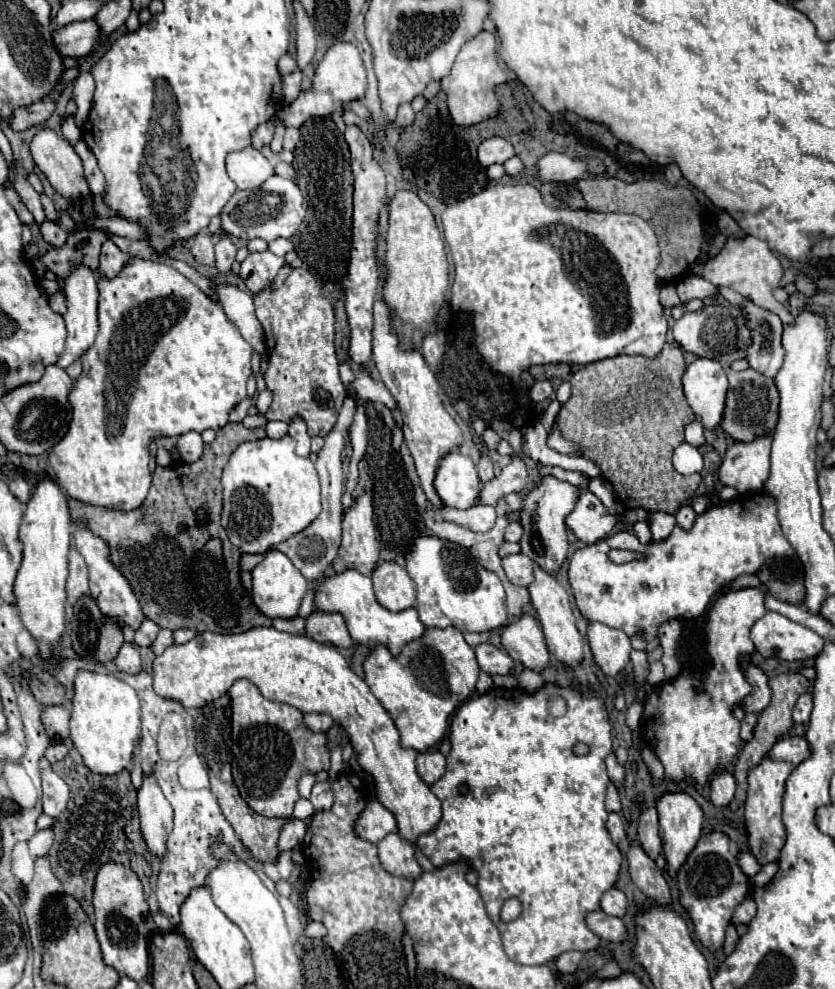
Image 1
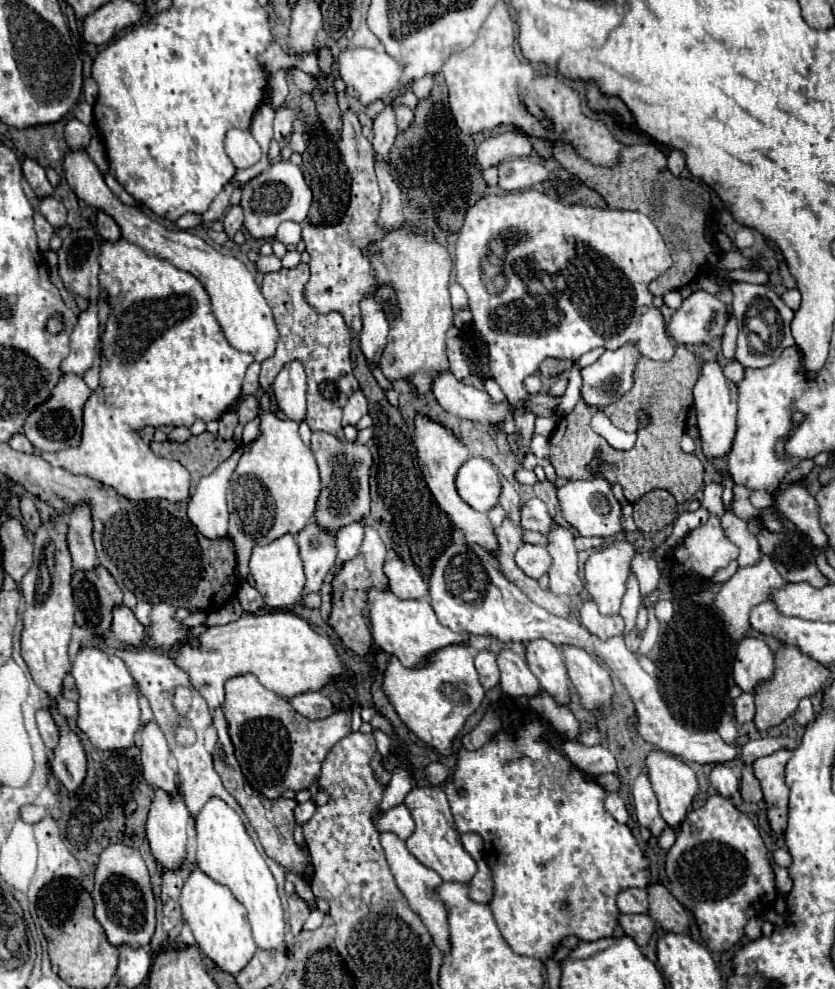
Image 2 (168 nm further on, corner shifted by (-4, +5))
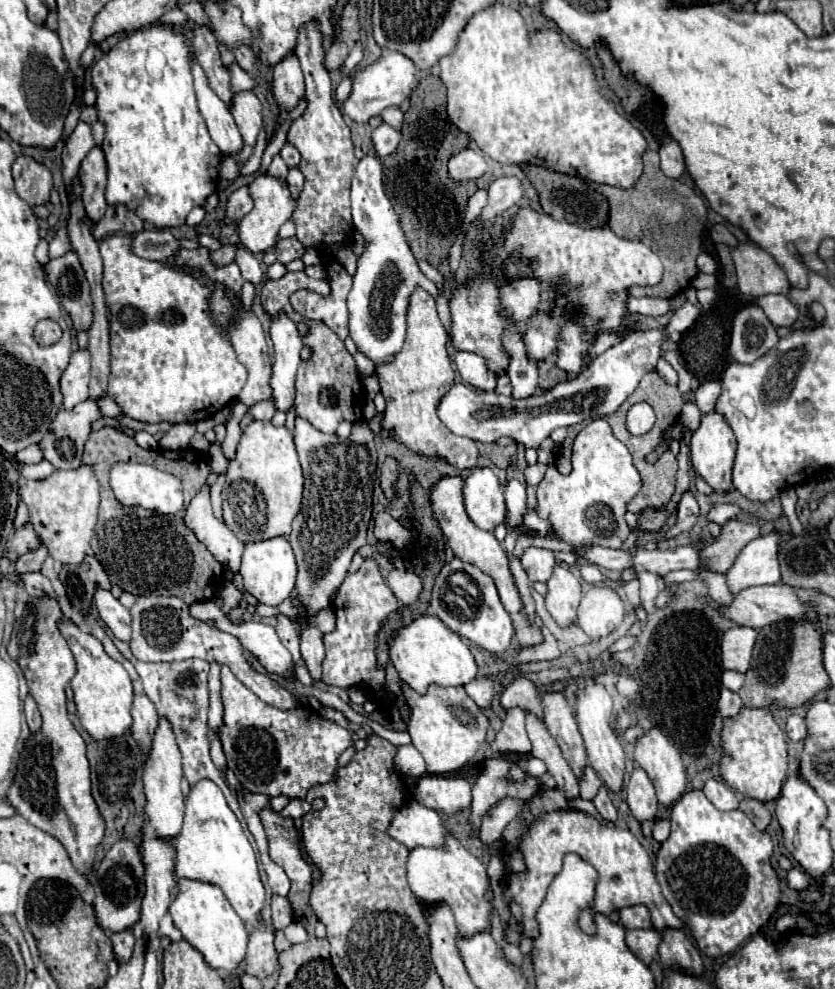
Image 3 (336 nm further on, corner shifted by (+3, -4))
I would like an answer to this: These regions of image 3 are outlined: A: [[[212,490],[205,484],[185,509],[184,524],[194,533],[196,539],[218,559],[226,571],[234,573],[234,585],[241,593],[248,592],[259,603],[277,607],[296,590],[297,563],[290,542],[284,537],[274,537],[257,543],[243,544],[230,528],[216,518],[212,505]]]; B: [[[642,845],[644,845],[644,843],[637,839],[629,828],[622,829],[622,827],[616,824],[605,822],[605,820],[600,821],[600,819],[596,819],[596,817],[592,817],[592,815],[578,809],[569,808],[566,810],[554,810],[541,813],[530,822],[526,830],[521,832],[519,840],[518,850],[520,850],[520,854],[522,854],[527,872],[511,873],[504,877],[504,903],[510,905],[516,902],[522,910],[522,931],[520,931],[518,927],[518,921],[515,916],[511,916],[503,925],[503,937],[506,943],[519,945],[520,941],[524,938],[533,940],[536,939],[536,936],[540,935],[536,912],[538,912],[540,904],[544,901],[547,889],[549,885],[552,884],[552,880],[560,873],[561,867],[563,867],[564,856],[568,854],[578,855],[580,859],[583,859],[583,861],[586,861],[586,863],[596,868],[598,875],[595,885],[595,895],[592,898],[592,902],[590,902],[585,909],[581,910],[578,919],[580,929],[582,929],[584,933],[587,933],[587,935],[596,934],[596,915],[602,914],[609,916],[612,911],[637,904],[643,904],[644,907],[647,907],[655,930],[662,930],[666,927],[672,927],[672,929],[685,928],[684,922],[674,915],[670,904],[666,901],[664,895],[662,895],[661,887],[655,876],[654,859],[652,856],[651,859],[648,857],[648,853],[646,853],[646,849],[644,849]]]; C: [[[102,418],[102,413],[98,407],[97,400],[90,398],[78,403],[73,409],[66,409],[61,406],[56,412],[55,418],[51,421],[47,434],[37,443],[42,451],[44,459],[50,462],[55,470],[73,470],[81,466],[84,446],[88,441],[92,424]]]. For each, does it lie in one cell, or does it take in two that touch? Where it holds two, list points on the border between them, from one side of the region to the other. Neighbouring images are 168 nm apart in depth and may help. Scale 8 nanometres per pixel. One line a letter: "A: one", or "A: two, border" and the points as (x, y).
A: two, border (245, 544), (238, 567), (238, 574), (245, 590)
B: one
C: one

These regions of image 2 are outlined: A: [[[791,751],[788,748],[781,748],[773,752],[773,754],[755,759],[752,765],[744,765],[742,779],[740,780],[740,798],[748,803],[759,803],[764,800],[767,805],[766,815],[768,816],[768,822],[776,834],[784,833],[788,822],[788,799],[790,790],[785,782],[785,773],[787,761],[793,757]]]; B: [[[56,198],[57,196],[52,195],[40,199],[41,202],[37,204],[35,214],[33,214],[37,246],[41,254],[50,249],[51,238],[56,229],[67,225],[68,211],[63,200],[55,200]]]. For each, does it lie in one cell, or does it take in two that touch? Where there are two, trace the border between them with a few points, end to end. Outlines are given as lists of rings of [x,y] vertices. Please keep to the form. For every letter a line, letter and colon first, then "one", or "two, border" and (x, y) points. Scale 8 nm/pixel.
A: two, border (752, 765), (752, 771), (759, 782), (764, 799)
B: two, border (36, 206), (44, 218), (55, 229)

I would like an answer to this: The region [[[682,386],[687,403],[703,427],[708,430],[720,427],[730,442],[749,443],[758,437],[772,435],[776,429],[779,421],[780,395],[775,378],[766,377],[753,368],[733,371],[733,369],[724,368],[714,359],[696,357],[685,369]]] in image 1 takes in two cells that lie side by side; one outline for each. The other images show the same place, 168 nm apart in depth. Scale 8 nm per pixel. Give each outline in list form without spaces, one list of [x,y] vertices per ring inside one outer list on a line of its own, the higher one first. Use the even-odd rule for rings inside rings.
[[[696,357],[682,376],[685,399],[704,428],[720,427],[729,388],[726,368],[714,359]]]
[[[726,368],[729,388],[726,393],[720,428],[730,442],[749,443],[758,437],[772,435],[779,421],[780,395],[775,378],[748,368],[733,371]]]

